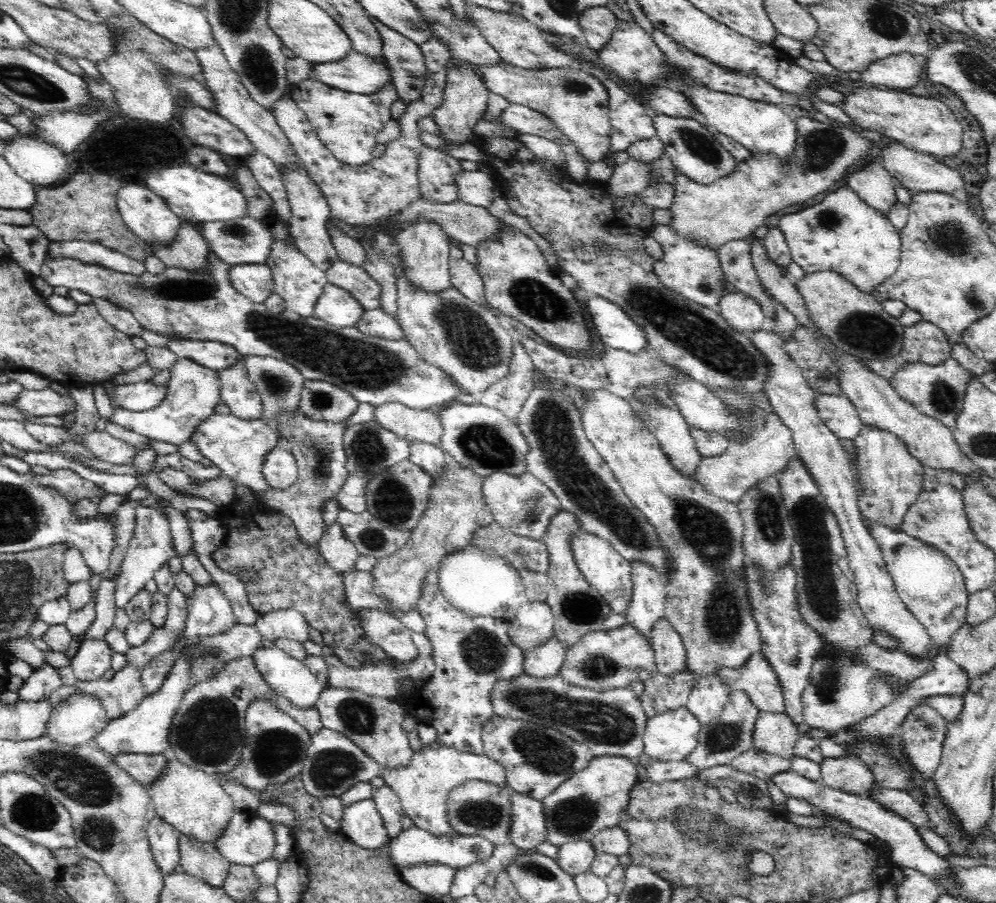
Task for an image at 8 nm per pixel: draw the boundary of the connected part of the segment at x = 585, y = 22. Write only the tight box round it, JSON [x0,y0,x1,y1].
[579,5,619,52]

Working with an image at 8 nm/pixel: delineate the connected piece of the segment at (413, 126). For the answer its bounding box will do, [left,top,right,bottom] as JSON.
[272,36,455,227]

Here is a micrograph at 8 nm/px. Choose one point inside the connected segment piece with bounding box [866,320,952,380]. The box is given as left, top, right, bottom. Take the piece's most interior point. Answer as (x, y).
(925, 342)

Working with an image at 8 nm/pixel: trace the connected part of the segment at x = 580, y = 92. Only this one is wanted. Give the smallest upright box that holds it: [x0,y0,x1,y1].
[474,62,611,161]

